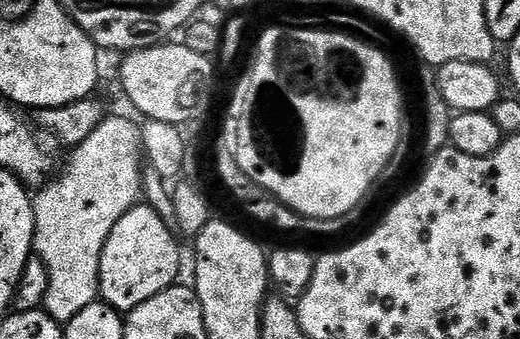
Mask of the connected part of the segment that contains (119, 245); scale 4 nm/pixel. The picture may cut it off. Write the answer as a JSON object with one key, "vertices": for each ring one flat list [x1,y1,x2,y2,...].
{"vertices":[[140,204,125,212,125,216,117,220,113,232,109,232,109,240,105,240,105,248,101,252,99,293,102,301,114,310,129,312,176,285,178,278,175,277,179,274,178,240,172,227,167,226,148,204]]}

